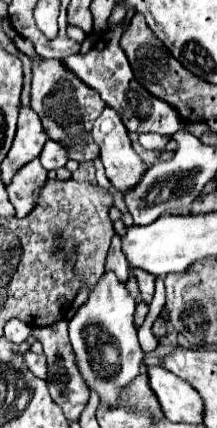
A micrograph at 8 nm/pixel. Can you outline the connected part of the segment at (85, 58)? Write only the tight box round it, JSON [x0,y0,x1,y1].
[63,27,185,135]

